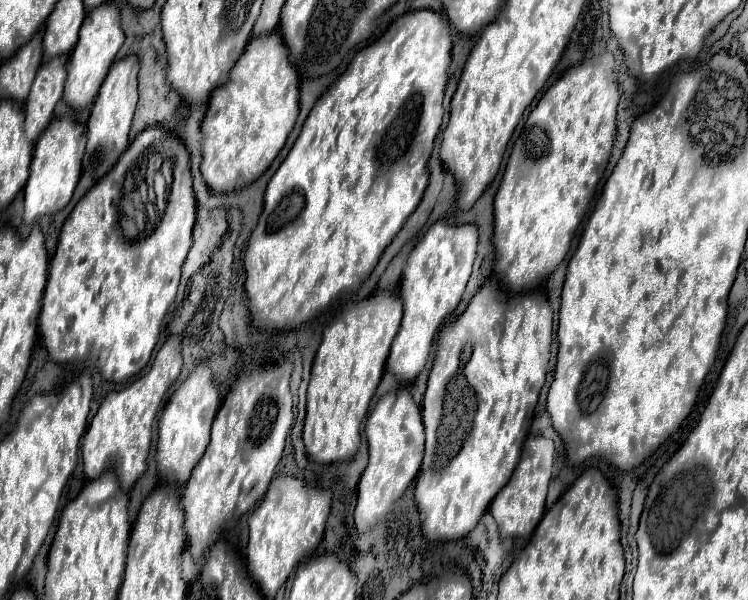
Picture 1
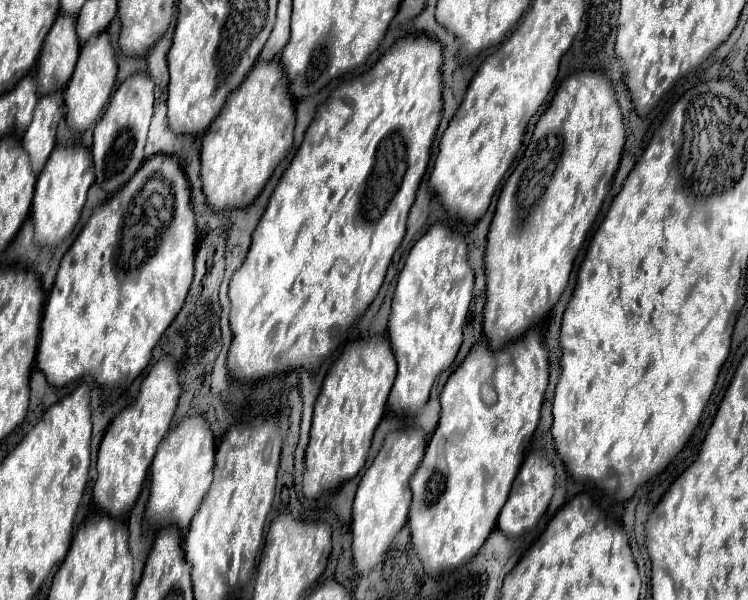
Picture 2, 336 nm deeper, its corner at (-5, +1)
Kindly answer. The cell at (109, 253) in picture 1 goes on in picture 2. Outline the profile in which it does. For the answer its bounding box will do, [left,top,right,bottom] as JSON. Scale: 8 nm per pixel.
[36,155,196,387]

